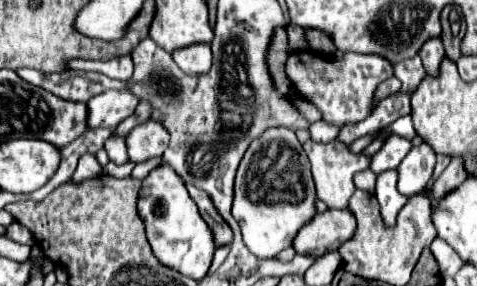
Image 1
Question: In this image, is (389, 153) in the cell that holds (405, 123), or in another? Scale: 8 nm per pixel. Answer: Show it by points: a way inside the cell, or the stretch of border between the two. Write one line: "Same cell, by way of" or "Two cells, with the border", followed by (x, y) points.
Two cells, with the border (388, 136), (391, 136), (392, 134), (397, 134), (398, 136), (402, 136), (402, 138), (407, 138), (408, 140), (412, 141)

